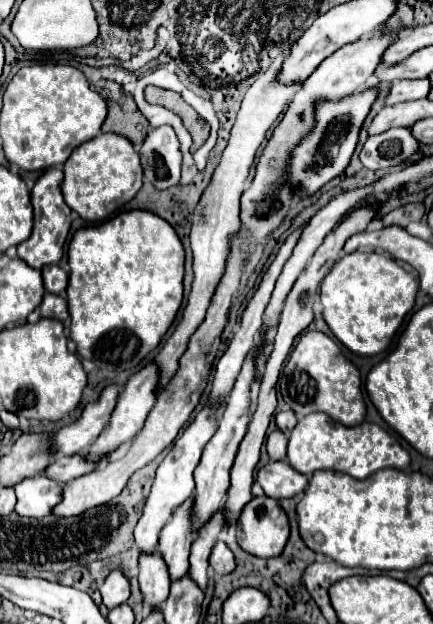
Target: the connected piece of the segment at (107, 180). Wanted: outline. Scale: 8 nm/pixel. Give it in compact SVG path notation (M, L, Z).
M100 133L92 141L86 141L84 145L78 145L72 151L72 157L68 157L68 161L64 163L64 181L60 185L66 205L72 211L76 211L86 221L102 221L102 219L106 219L120 205L128 203L138 193L140 187L142 187L142 165L140 165L140 157L134 151L132 143L126 137L116 135L116 133Z

